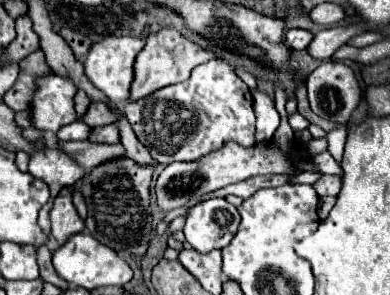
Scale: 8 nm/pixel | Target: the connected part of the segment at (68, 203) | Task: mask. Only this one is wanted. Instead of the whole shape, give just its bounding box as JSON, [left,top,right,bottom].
[50,188,84,244]

